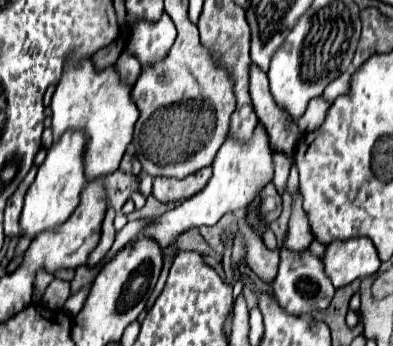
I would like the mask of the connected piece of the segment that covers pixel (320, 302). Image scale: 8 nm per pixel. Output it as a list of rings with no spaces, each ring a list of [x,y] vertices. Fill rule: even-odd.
[[[279,248],[279,270],[277,276],[269,282],[269,288],[273,290],[279,306],[285,312],[291,314],[309,314],[313,310],[323,310],[329,306],[331,298],[333,298],[333,284],[329,280],[329,276],[325,276],[323,272],[323,262],[311,254],[309,248],[305,248],[303,252],[293,252],[291,248]]]

